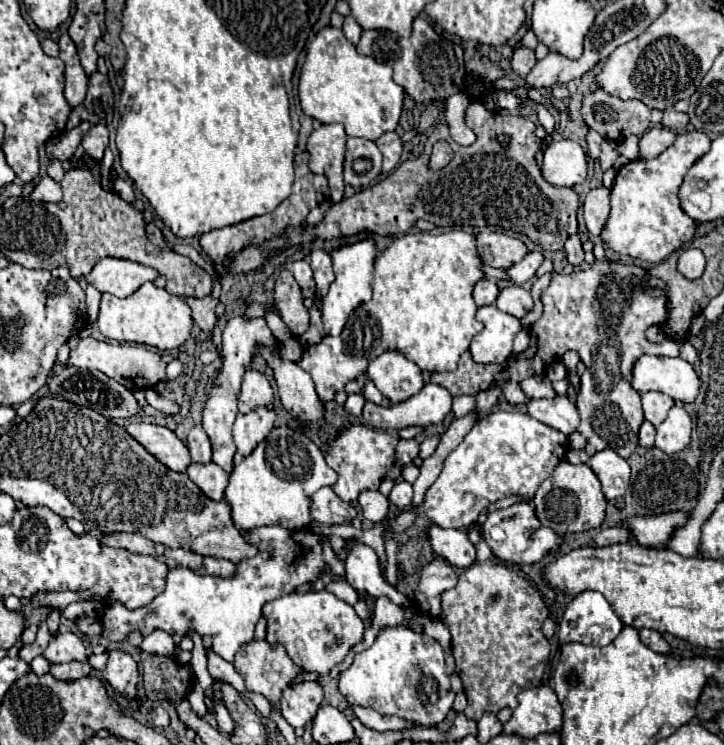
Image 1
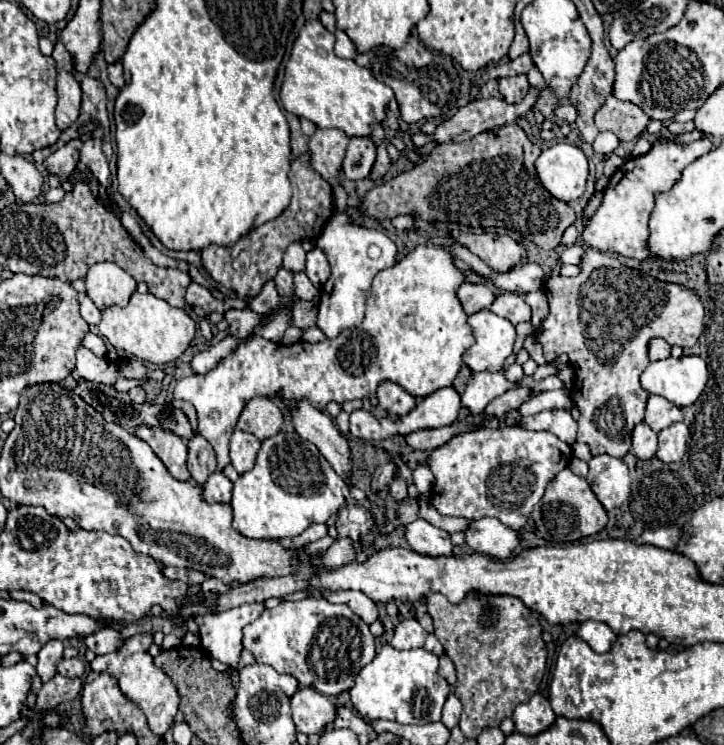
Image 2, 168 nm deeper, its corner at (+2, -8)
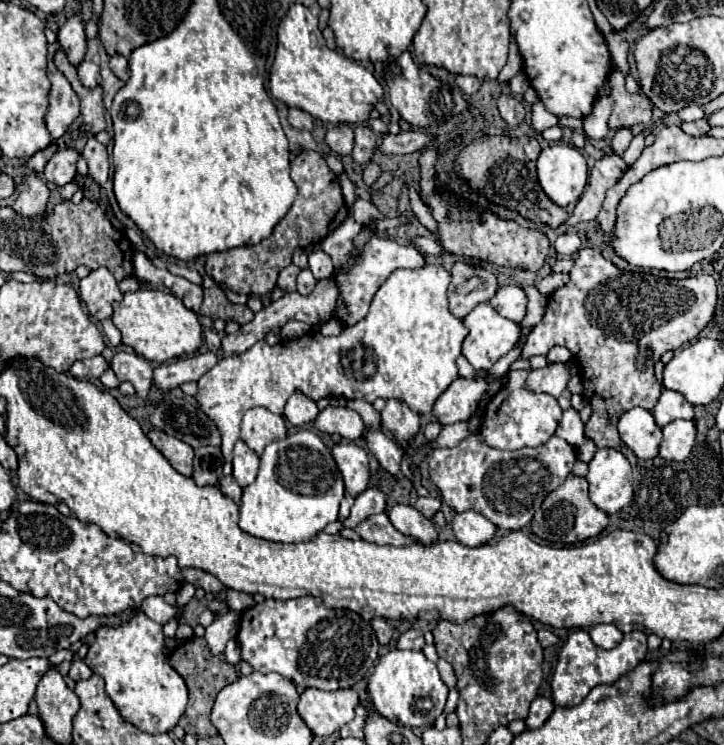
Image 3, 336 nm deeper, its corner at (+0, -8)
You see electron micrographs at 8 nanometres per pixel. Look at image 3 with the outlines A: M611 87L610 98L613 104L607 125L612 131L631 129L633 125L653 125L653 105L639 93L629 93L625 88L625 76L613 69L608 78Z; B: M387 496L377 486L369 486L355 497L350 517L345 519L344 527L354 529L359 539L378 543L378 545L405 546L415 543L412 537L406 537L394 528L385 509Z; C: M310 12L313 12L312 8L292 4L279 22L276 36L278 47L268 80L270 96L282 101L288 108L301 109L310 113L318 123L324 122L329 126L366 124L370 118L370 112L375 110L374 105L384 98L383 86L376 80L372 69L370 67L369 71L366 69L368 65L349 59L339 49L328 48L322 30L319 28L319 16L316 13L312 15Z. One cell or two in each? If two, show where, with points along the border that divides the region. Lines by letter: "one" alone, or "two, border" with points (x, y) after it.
A: one
B: two, border (384, 512), (376, 512), (364, 518), (353, 528)
C: one

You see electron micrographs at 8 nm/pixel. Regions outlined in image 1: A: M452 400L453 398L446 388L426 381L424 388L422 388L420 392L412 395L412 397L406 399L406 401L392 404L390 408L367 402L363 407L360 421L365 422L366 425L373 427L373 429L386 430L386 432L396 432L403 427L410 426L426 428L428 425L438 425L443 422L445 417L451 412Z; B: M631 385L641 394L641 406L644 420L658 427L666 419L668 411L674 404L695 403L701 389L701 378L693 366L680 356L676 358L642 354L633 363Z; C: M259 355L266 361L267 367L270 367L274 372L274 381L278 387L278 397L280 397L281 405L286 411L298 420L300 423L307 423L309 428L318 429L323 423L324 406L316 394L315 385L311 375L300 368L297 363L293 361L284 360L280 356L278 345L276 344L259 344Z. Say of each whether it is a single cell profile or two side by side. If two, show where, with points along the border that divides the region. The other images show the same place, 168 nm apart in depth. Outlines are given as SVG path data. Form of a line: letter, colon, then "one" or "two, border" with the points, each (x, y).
A: one
B: two, border (641, 394), (648, 390), (657, 390), (666, 394), (675, 403)
C: one

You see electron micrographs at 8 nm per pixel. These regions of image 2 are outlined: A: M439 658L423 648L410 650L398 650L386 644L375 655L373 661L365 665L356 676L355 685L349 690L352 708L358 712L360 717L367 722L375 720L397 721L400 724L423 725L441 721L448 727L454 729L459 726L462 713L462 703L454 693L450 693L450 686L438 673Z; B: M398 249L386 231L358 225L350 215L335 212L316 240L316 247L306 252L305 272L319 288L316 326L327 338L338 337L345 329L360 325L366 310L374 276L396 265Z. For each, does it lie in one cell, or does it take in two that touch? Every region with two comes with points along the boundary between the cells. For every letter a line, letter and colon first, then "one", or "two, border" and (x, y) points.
A: two, border (450, 693), (443, 702), (440, 714), (441, 720)
B: two, border (316, 246), (322, 251), (330, 267), (329, 276), (320, 289)

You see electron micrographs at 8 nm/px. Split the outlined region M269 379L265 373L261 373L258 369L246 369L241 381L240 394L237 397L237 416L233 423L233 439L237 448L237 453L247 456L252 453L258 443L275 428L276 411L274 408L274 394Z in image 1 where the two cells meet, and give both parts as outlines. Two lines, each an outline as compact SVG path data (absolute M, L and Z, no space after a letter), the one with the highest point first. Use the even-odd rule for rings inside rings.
M246 369L241 381L240 394L237 397L237 412L245 414L258 406L273 408L274 394L269 379L258 369Z
M258 406L245 414L237 414L233 423L233 439L237 453L247 456L258 443L275 428L276 411L269 406Z

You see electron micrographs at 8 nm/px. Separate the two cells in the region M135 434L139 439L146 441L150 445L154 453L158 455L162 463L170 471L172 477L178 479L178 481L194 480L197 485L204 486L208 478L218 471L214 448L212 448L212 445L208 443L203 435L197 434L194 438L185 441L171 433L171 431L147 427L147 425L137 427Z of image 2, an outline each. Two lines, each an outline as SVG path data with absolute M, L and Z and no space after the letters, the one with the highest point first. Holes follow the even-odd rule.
M147 425L137 427L135 434L150 445L174 479L178 479L178 481L191 480L187 468L187 444L185 440L171 431L147 427Z
M195 435L186 441L187 444L187 468L191 480L197 485L204 486L209 477L218 471L217 457L203 435Z

